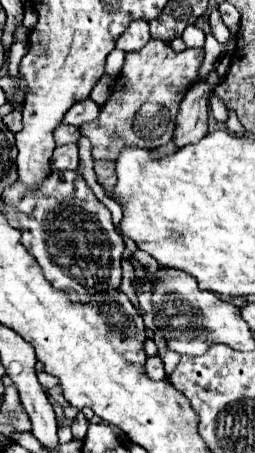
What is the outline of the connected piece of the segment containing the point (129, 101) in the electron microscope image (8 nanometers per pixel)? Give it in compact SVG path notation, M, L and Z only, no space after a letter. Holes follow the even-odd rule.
M150 40L142 50L128 52L124 68L116 78L116 84L110 92L110 98L100 108L100 116L96 122L82 124L80 132L90 138L92 142L92 158L98 182L106 188L106 194L112 196L112 186L116 184L114 176L114 160L120 152L120 146L110 146L110 136L118 134L124 144L140 146L140 148L158 148L172 140L176 128L176 116L180 112L180 100L184 92L194 84L198 78L198 68L202 66L204 50L202 48L186 48L184 52L174 52L170 44L160 40ZM146 102L156 102L166 110L160 110L158 116L148 118L148 122L136 122L138 110Z

